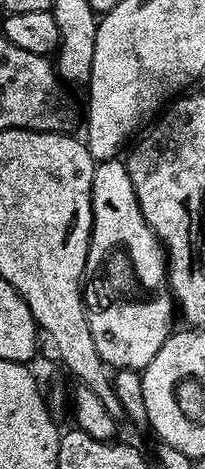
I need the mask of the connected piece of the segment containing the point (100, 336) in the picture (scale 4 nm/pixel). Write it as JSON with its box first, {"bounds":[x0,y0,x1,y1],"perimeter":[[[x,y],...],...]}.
{"bounds":[83,158,177,372],"perimeter":[[[118,158],[102,160],[93,173],[91,244],[87,250],[87,270],[83,280],[83,306],[87,309],[89,333],[93,333],[97,353],[108,368],[120,371],[142,372],[149,361],[157,357],[157,349],[161,349],[172,335],[171,322],[177,319],[175,298],[167,282],[165,248],[145,221],[133,193],[133,181],[129,181],[126,166]]]}

